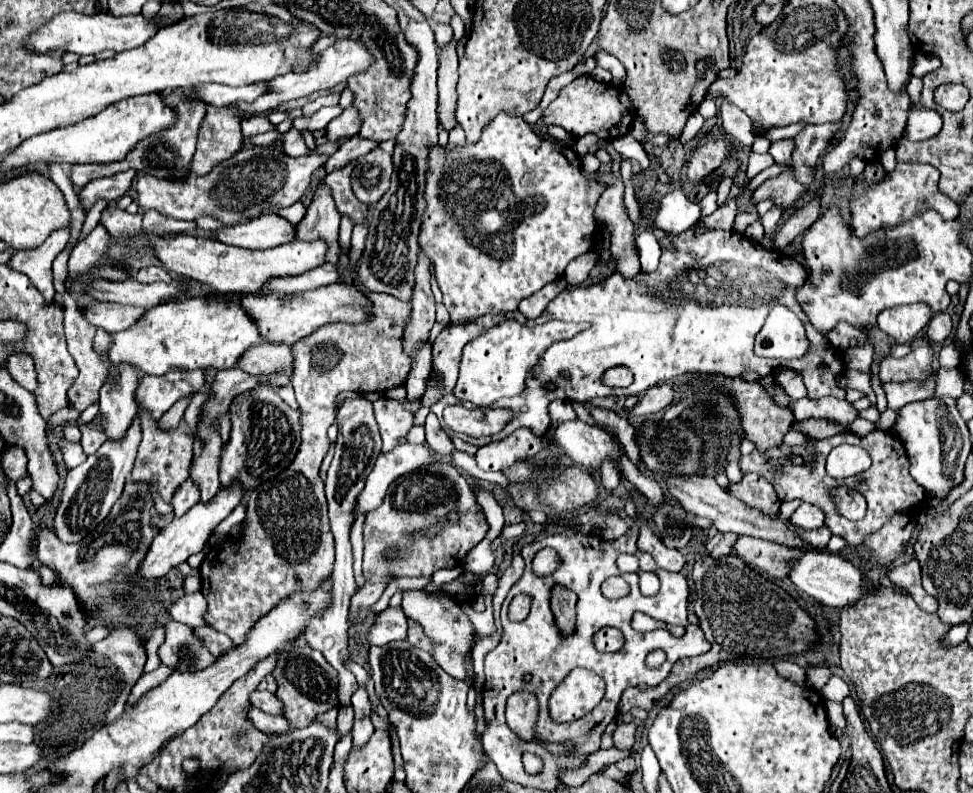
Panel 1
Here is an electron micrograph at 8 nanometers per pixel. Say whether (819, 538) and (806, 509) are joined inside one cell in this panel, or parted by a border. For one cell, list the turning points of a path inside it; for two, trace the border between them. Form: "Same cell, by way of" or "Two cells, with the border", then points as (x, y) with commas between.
Two cells, with the border (790, 520), (797, 527), (805, 528), (809, 531), (816, 528), (821, 528), (823, 525), (825, 525)

